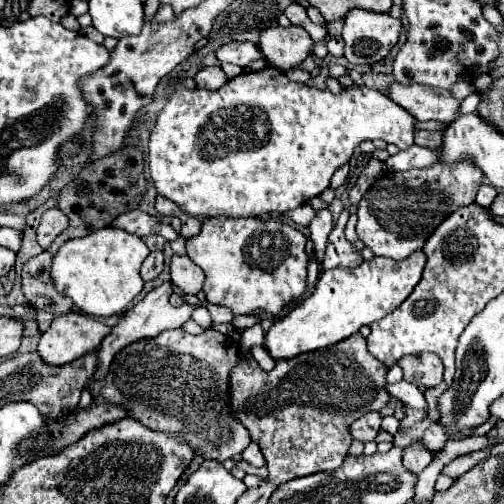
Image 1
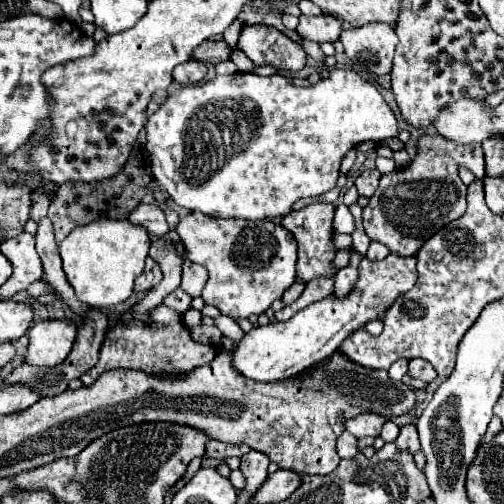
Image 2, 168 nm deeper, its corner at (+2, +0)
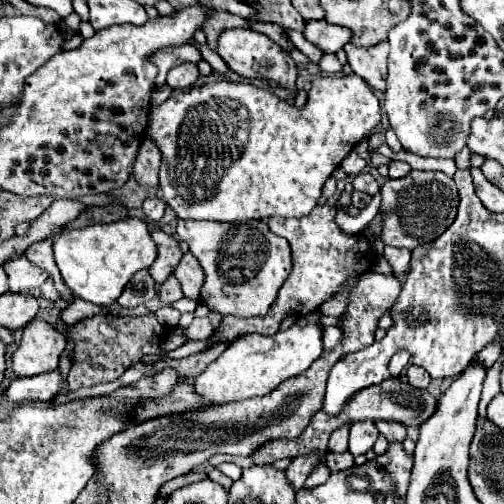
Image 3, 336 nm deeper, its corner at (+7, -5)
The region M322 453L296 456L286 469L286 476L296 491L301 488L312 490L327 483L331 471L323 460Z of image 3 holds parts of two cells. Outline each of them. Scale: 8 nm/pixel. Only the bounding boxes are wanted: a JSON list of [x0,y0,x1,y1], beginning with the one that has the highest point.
[[286,453,323,491],[304,460,331,490]]

